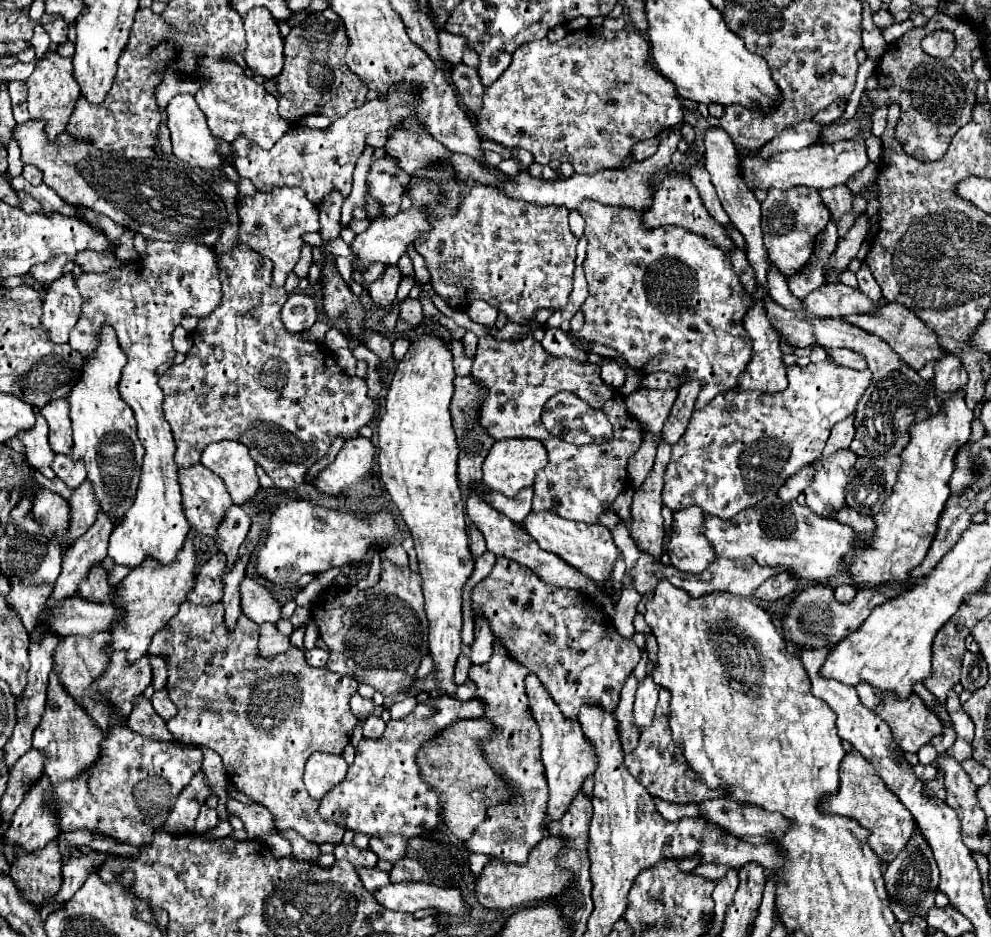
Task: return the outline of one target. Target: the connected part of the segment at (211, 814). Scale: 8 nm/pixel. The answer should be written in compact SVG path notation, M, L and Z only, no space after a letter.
M202 803L200 815L196 819L196 831L204 833L204 831L212 829L216 823L218 823L218 811L214 807L208 807L208 803Z

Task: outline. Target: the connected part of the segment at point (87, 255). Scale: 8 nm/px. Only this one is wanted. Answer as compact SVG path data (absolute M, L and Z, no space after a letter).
M92 251L78 253L76 263L84 269L84 273L104 273L108 269L124 265L120 259L116 259L114 253L92 253Z

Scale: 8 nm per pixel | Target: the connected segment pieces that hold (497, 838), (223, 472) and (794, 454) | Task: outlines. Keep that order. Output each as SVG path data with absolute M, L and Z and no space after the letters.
M494 641L494 653L488 663L472 665L470 679L478 685L478 699L486 705L486 717L496 721L496 735L484 743L484 753L492 769L506 777L512 785L512 801L488 809L486 821L476 829L472 839L466 841L468 851L486 853L508 863L528 861L530 851L546 837L546 809L548 809L548 785L540 761L540 731L528 709L528 697L524 689L524 677L528 669L516 661L510 651Z
M218 441L204 449L200 463L224 479L236 505L248 503L260 489L256 463L248 447L238 441Z
M830 359L820 363L810 363L806 367L792 365L786 369L788 373L788 389L784 393L776 393L772 397L760 397L760 393L724 393L706 405L700 411L692 413L686 433L680 437L678 443L672 445L672 457L666 467L664 475L664 491L662 499L664 505L672 511L698 505L708 515L720 519L732 519L746 507L756 505L768 493L778 493L784 481L800 471L802 467L810 465L814 459L822 455L822 449L828 441L832 427L838 421L856 413L856 405L860 397L866 393L872 373L856 371L842 367Z

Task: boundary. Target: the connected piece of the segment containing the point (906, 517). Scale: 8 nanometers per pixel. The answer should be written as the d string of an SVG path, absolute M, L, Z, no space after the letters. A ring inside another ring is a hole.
M956 393L940 405L940 413L928 421L916 423L910 429L910 443L902 453L902 471L894 485L892 495L884 501L882 509L874 515L876 535L866 545L864 553L856 553L850 563L856 587L886 585L890 581L906 581L908 571L916 567L930 549L936 533L938 517L950 495L948 479L954 471L954 455L962 443L970 437L970 423L974 411L966 407L964 395ZM882 577L882 583L874 583Z

